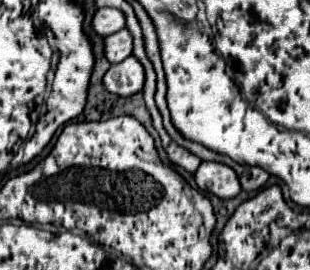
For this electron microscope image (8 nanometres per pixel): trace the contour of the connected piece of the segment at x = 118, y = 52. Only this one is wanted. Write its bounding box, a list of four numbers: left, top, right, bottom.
[104,30,132,64]

